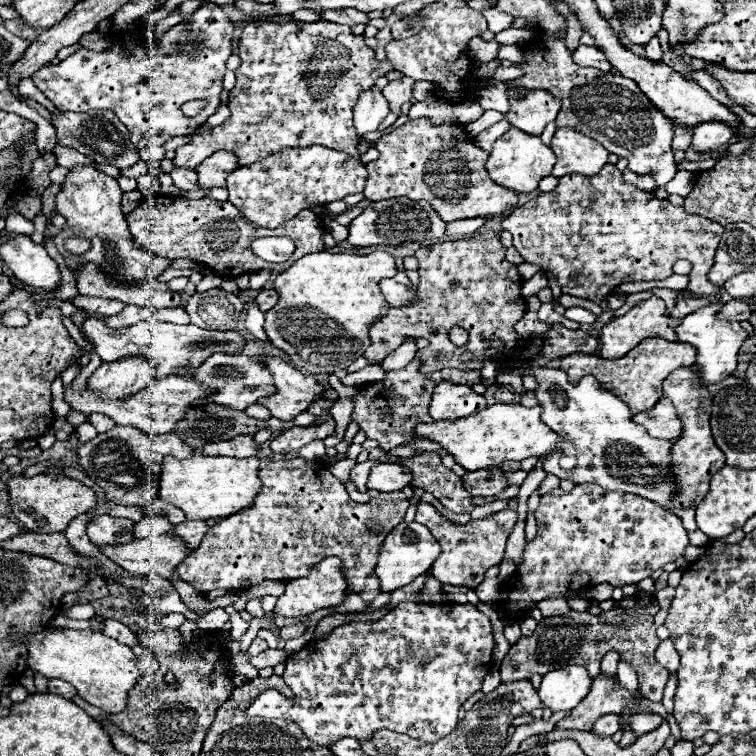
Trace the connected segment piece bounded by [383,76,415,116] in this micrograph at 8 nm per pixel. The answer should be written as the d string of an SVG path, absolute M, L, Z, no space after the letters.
M399 78L399 80L393 80L389 82L385 88L383 88L383 96L389 100L389 108L395 116L401 116L401 106L405 102L411 100L411 90L413 90L413 78Z

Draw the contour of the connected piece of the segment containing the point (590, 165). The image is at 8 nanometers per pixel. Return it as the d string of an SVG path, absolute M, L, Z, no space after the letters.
M567 126L555 130L551 150L557 156L553 168L555 178L575 172L583 176L595 176L607 164L609 156L609 152L597 140Z

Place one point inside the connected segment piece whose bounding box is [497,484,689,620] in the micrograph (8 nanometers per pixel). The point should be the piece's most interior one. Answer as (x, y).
(586, 537)

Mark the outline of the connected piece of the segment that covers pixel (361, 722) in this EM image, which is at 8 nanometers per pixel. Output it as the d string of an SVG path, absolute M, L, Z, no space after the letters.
M407 600L397 604L383 620L343 624L325 640L313 640L309 646L289 656L283 672L283 680L293 692L289 710L269 712L265 718L295 722L311 742L327 748L347 736L369 740L379 728L403 732L415 740L433 744L455 730L461 704L481 690L493 648L491 622L473 604L429 606Z

